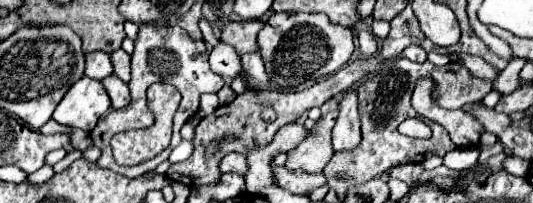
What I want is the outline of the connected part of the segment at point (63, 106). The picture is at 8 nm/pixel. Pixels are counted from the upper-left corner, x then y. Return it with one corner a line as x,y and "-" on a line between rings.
82,77
58,103
52,119
60,125
90,133
98,119
110,109
110,97
100,81

